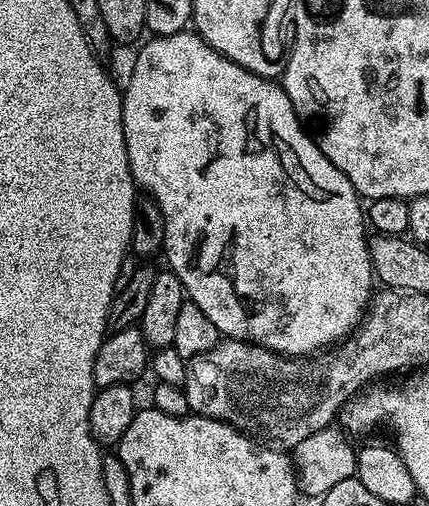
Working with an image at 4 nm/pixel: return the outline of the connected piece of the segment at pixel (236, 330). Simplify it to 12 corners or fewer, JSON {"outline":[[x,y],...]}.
{"outline":[[190,29],[122,124],[165,266],[219,336],[333,348],[376,287],[364,203],[288,93]]}

